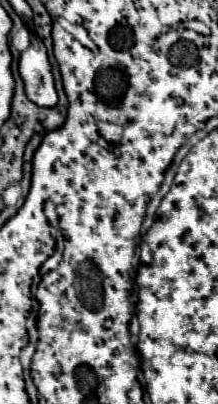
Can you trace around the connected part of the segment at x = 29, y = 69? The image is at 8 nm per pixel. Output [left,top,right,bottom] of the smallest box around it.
[18,32,58,108]

